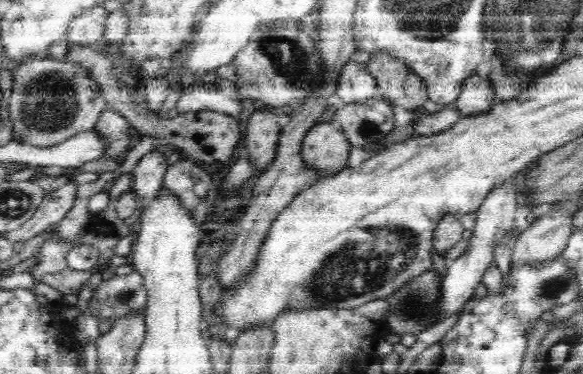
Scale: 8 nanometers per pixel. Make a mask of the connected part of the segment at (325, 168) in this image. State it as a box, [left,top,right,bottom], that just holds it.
[300,123,351,176]

